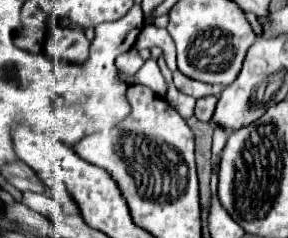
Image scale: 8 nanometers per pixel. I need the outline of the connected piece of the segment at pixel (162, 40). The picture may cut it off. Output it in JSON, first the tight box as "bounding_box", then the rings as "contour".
{"bounding_box":[135,24,177,70],"contour":[[[147,24],[141,30],[141,34],[139,34],[137,42],[135,42],[135,48],[143,50],[143,48],[153,48],[153,46],[163,48],[163,56],[167,60],[169,70],[177,70],[177,64],[175,64],[175,42],[173,42],[173,38],[169,36],[167,30],[157,28],[153,24]]]}

